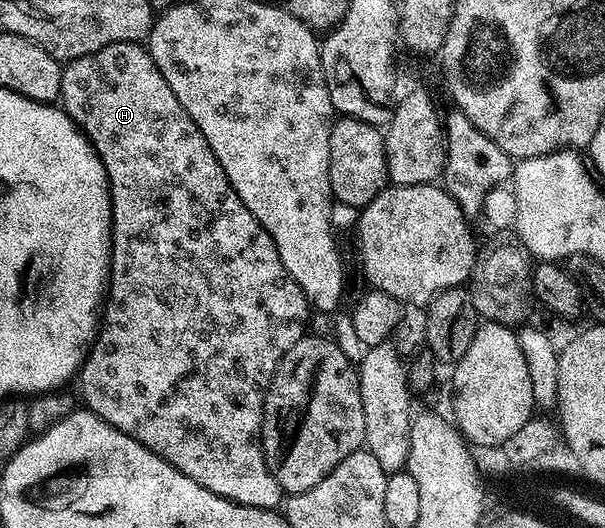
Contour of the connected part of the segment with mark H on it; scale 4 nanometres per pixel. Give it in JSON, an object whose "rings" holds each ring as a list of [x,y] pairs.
{"rings":[[[113,43],[91,55],[69,60],[62,68],[60,106],[90,140],[94,152],[100,157],[110,182],[112,204],[110,278],[100,312],[100,330],[76,376],[76,383],[82,386],[85,410],[120,429],[120,433],[140,441],[140,445],[168,461],[168,465],[180,469],[184,477],[192,477],[192,481],[204,485],[204,489],[246,507],[277,508],[283,502],[284,492],[276,477],[272,477],[262,452],[262,401],[264,389],[269,387],[278,362],[304,334],[302,322],[306,319],[308,304],[300,285],[296,285],[288,269],[284,269],[272,237],[268,237],[260,221],[248,213],[244,201],[240,201],[236,189],[232,189],[224,169],[220,169],[216,153],[208,149],[204,133],[200,133],[196,121],[184,113],[184,105],[176,101],[176,93],[172,93],[168,81],[164,81],[160,69],[156,69],[149,50],[142,43]]]}

